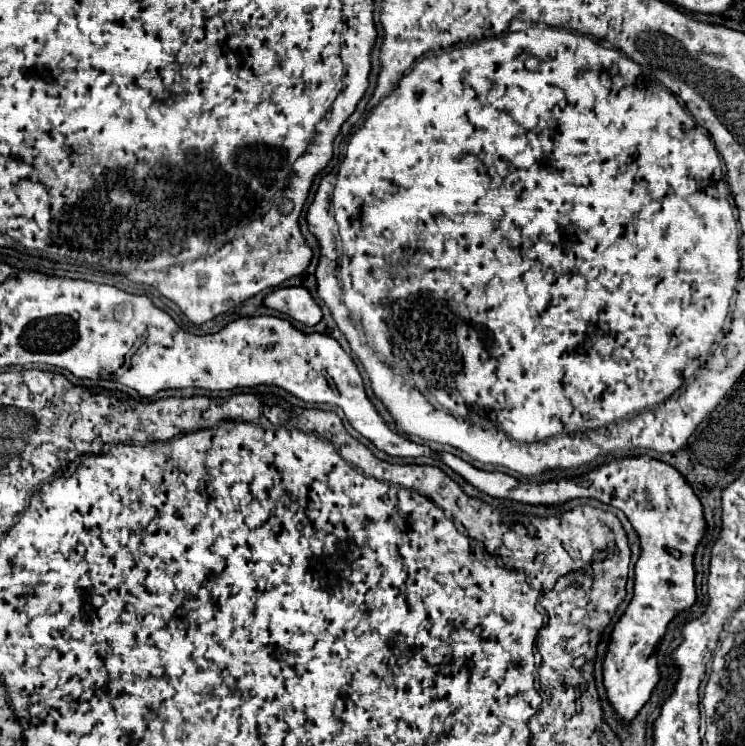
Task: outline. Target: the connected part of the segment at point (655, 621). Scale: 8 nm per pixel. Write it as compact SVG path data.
M442 452L440 460L458 472L474 488L494 496L512 498L526 504L564 504L572 498L596 498L622 510L640 538L640 558L636 562L634 598L610 634L604 668L606 696L624 726L630 726L640 708L648 702L660 680L656 646L664 638L668 622L696 602L694 590L694 550L706 532L702 504L692 492L686 478L666 462L650 456L634 456L610 460L596 470L572 480L552 482L520 482L502 472L486 472L474 468L462 458Z

